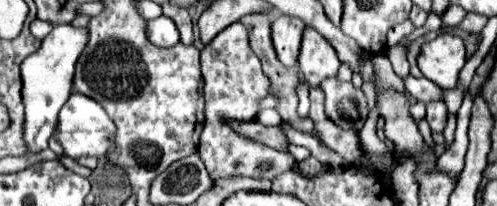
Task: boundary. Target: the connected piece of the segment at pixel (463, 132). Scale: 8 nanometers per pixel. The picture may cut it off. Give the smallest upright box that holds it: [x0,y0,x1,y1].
[439,91,473,176]

